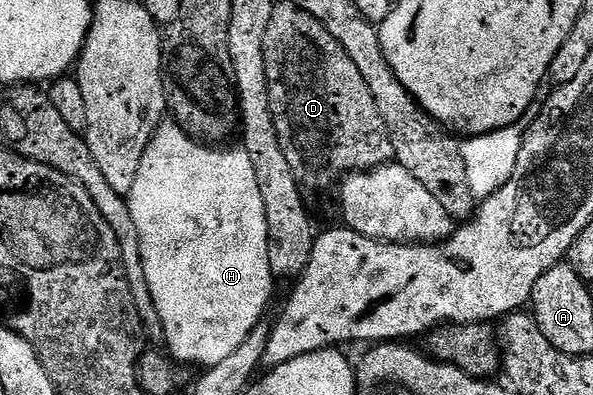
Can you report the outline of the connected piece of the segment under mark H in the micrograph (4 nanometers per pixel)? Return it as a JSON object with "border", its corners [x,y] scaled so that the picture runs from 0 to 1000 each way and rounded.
{"border":[[[278,304],[263,327],[243,390],[239,423],[233,423],[233,453],[226,453],[226,473],[212,494],[219,544],[233,572],[233,595],[239,605],[239,676],[246,676],[246,716],[253,716],[253,747],[260,747],[260,777],[266,782],[266,800],[278,838],[275,871],[282,891],[305,927],[349,929],[374,919],[383,909],[428,838],[428,828],[440,820],[445,780],[459,752],[462,704],[455,686],[452,653],[452,577],[449,575],[449,524],[442,524],[442,484],[435,484],[435,453],[428,453],[428,413],[422,413],[422,392],[408,372],[378,377],[384,372],[359,372],[351,362],[339,362],[314,342],[314,332],[298,319],[295,304]]]}

